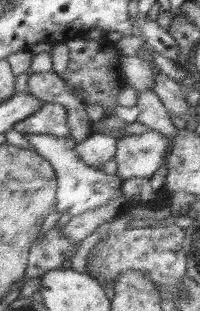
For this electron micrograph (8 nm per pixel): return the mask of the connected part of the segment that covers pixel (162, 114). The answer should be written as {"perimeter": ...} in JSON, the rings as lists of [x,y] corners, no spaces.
{"perimeter":[[[151,88],[136,91],[138,92],[136,105],[140,108],[136,121],[168,138],[178,134],[178,128],[172,123],[171,116],[157,93]]]}

